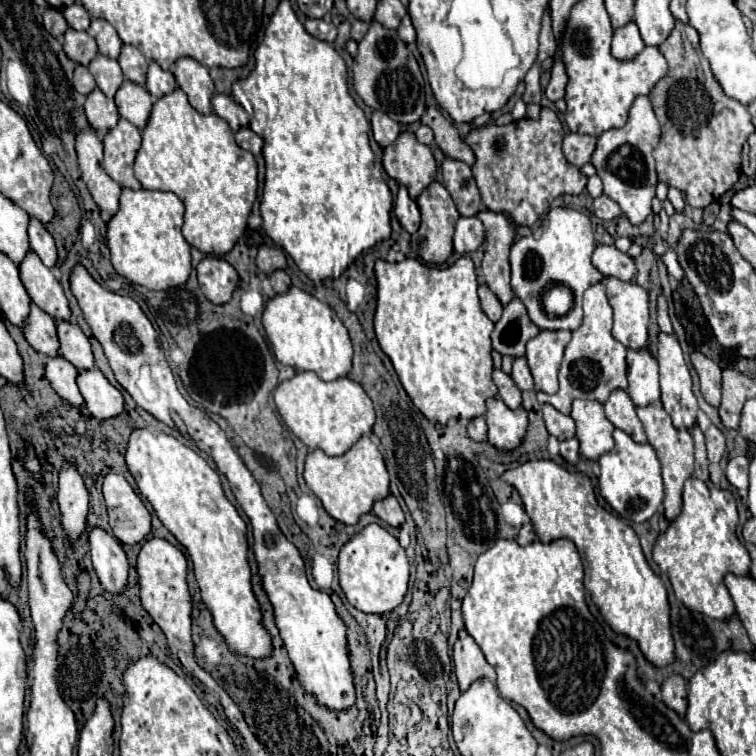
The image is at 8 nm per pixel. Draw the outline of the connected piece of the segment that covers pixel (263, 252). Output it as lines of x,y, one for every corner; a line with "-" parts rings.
262,246
258,250
258,256
256,256
256,266
264,272
264,274
272,274
276,270
282,270
286,268
286,256
280,248
272,248
272,246

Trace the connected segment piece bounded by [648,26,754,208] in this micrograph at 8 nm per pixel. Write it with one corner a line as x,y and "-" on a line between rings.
682,26
680,32
674,32
672,38
660,46
660,52
668,60
668,72
648,94
654,114
662,126
660,144
654,150
658,180
672,188
678,188
690,206
706,208
710,202
718,200
726,190
730,190
738,182
742,146
744,146
746,138
754,132
754,126
750,122
750,114
748,114
746,106
742,106
738,100
726,96
722,86
718,84
718,80
714,78
714,74
710,70
710,62
700,54
698,36
694,38
694,34
690,34
690,30
686,30

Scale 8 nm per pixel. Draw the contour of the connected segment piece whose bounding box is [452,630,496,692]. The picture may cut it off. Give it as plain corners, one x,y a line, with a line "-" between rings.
460,630
458,634
452,660
454,660
454,672
458,678
460,692
466,692
466,688
470,688
470,684
480,678
488,678
492,682
496,680
496,670
486,662
478,644
466,630

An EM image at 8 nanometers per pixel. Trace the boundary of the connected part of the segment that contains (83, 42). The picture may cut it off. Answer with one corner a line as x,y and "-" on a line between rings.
68,28
66,40
64,40
64,52
76,64
88,66
90,60
94,60
94,56
98,56
98,46
96,46
96,40
88,32
78,32
78,30

